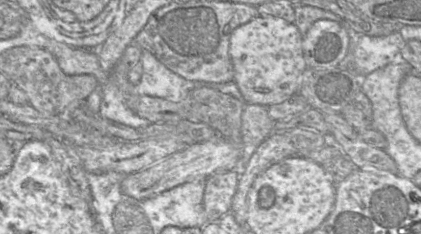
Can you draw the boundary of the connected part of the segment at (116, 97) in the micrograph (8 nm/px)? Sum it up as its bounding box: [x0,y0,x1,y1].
[98,73,151,128]

